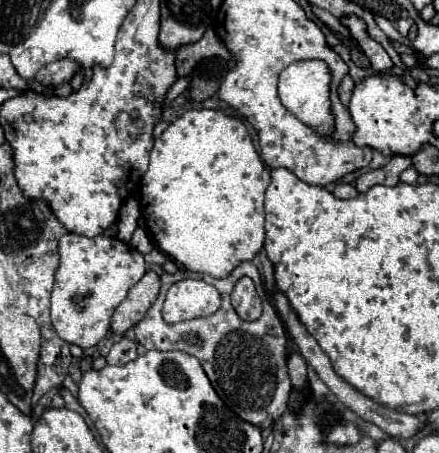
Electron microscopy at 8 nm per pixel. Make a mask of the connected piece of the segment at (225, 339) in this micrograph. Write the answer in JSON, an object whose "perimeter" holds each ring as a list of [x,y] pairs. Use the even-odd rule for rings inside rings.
{"perimeter":[[[240,262],[226,278],[212,278],[208,274],[198,274],[190,272],[186,268],[180,268],[176,274],[162,274],[162,288],[156,298],[156,302],[150,306],[146,316],[134,326],[136,340],[146,348],[146,350],[182,350],[192,356],[196,356],[210,378],[214,390],[218,396],[226,402],[230,410],[234,410],[240,418],[246,422],[258,426],[258,428],[268,428],[272,426],[286,410],[288,406],[288,396],[290,396],[290,378],[288,378],[288,368],[286,368],[286,344],[288,344],[288,334],[284,328],[284,322],[280,320],[276,308],[272,306],[268,294],[262,288],[258,268],[252,262]],[[240,276],[250,276],[256,282],[256,288],[262,296],[264,310],[258,320],[242,320],[232,304],[230,304],[230,292]],[[182,278],[200,278],[206,280],[208,284],[214,284],[218,292],[222,294],[222,306],[218,312],[210,316],[200,316],[192,320],[182,320],[178,324],[166,324],[160,310],[162,302],[166,298],[166,292],[174,280]]]}

